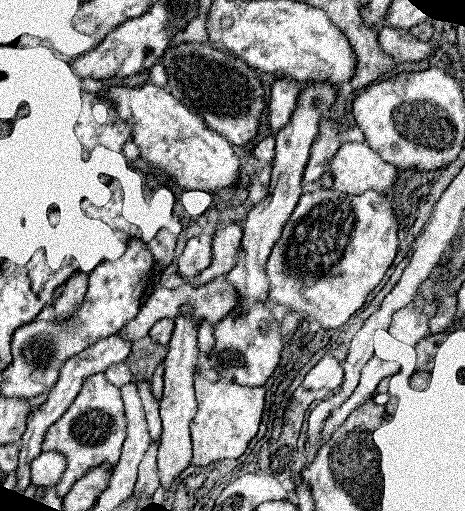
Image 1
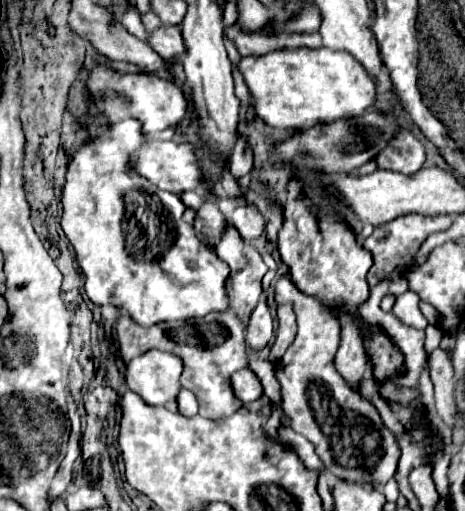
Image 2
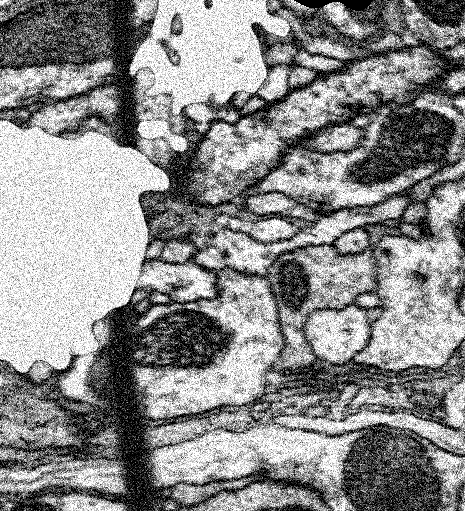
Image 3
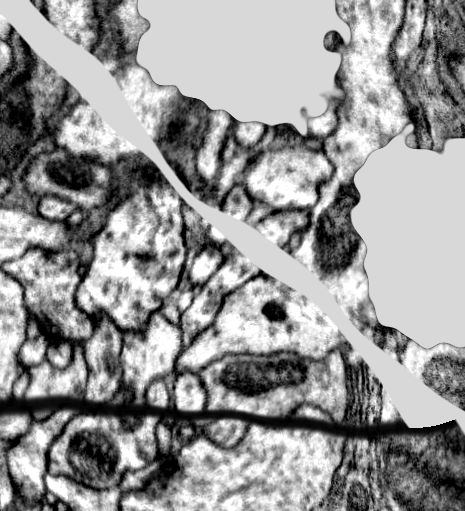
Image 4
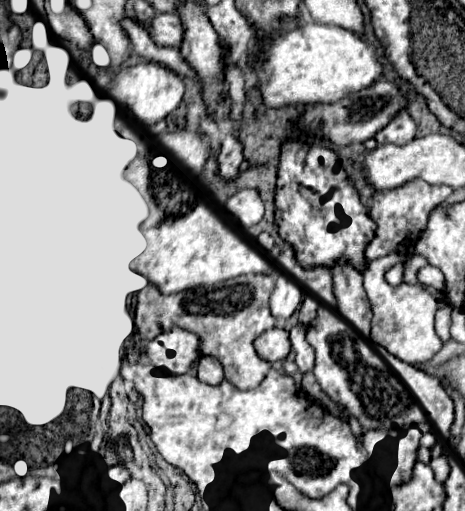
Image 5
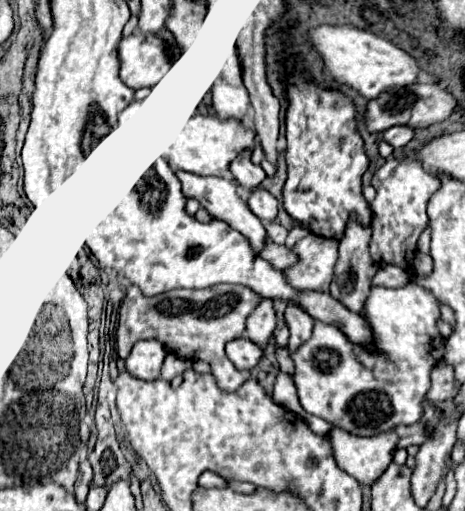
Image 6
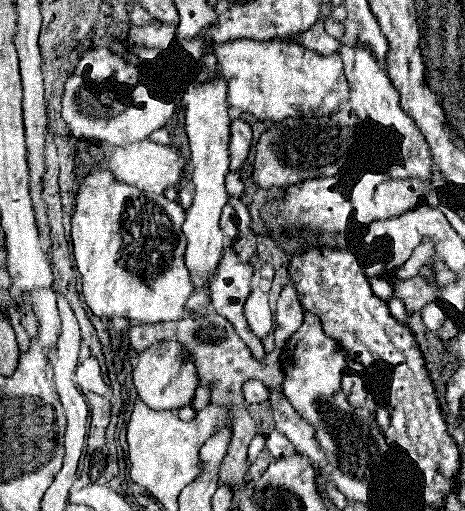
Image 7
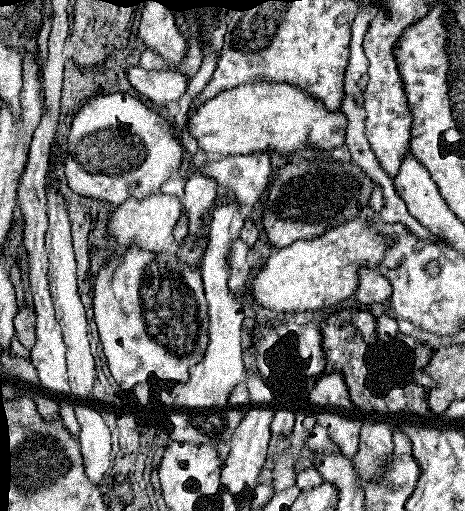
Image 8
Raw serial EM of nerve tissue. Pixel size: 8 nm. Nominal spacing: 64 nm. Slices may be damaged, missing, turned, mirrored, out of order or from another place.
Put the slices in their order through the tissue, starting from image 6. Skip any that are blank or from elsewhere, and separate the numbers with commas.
6, 4, 5, 2, 3, 7, 1, 8

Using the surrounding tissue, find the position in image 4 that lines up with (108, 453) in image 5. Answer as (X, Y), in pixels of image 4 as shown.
(369, 502)

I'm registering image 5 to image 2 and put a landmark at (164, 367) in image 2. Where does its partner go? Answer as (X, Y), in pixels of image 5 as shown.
(187, 339)

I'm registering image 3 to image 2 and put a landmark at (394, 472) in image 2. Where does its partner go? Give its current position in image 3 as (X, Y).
(441, 101)

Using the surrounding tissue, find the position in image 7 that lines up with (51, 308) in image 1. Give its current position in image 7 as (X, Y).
(367, 415)

